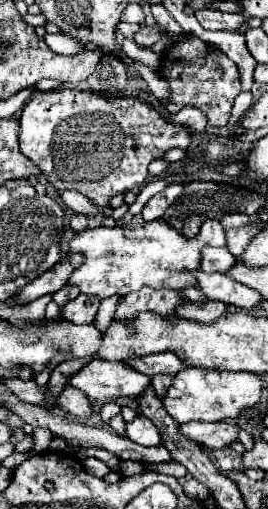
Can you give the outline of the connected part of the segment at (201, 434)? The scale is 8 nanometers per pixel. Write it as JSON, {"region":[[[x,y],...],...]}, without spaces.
{"region":[[[188,422],[180,426],[190,440],[212,450],[228,448],[232,442],[238,440],[240,432],[240,426],[230,422]]]}

